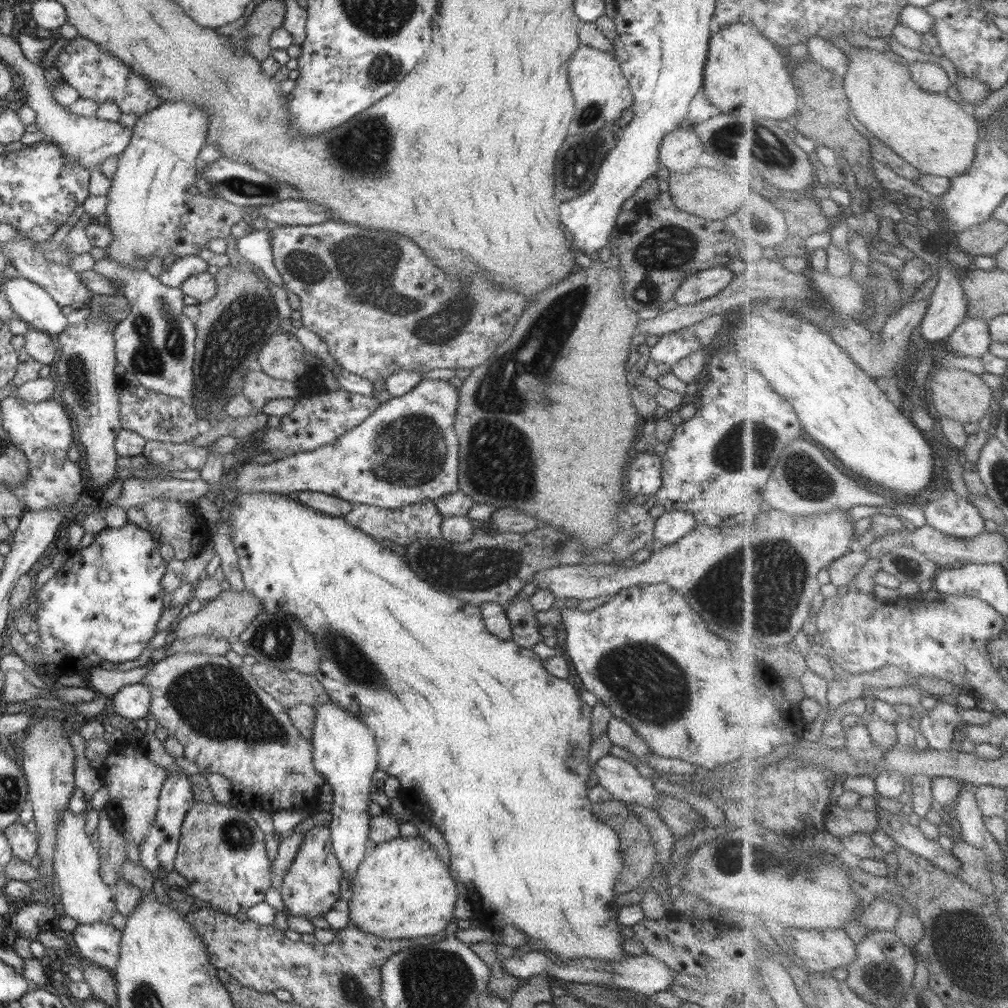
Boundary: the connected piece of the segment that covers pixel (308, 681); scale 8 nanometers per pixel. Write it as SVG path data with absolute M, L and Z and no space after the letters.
M254 664L249 667L257 683L282 706L304 704L311 707L330 700L328 691L314 676L292 670Z

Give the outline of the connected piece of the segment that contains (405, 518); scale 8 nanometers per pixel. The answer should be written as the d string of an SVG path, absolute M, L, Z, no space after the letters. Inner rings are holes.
M421 500L420 502L410 503L403 508L390 510L388 508L378 508L367 504L352 503L352 510L348 515L342 517L348 524L352 524L354 528L358 528L360 532L368 534L379 541L392 540L394 544L406 546L412 544L419 538L438 538L441 537L440 524L442 523L442 515L432 500Z

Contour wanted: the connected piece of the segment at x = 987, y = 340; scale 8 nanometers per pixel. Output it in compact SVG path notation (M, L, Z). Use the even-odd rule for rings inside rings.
M969 317L948 341L953 349L962 352L963 356L982 358L991 352L995 340L988 320Z

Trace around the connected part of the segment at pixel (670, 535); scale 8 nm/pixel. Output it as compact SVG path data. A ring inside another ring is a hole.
M674 509L663 513L654 522L654 542L660 545L670 545L686 536L698 526L691 512Z

